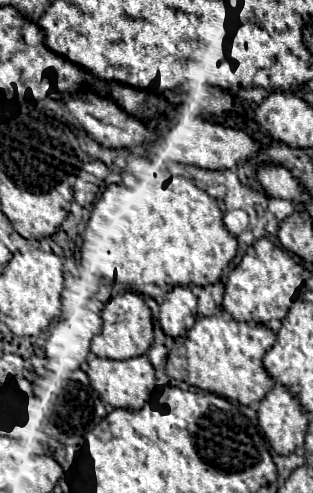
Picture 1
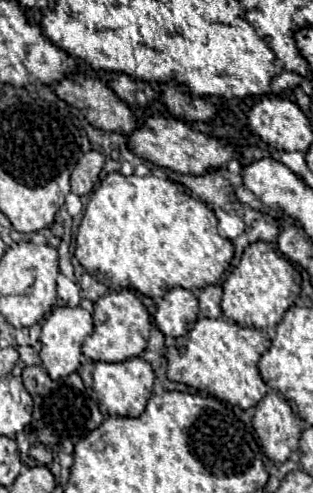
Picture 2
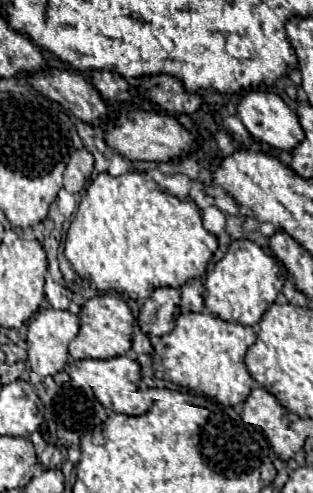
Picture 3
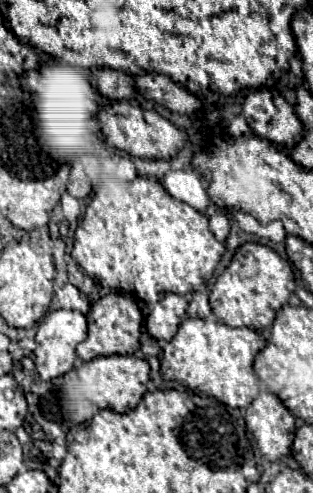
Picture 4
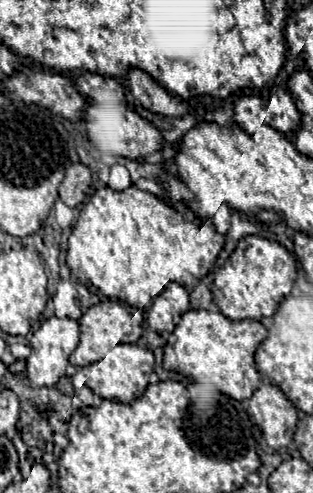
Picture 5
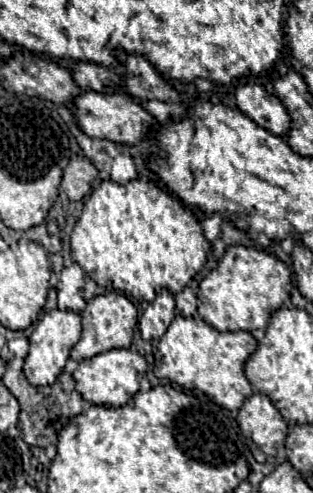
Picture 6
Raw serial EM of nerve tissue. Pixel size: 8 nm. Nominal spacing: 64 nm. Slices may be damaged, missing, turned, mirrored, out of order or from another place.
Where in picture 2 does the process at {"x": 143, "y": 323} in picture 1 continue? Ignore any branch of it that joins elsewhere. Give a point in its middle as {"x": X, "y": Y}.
{"x": 120, "y": 330}

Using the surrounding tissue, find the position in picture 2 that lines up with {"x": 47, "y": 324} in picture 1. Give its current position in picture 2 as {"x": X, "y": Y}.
{"x": 44, "y": 316}

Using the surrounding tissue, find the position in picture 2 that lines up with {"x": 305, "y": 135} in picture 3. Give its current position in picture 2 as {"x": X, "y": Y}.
{"x": 312, "y": 135}

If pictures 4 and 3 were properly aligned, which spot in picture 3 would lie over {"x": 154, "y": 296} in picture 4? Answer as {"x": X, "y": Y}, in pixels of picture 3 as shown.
{"x": 143, "y": 293}

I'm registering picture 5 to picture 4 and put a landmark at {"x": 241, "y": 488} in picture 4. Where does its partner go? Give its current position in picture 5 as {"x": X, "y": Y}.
{"x": 245, "y": 480}

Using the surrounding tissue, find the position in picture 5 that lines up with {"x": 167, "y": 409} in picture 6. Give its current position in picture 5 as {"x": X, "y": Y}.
{"x": 173, "y": 400}

